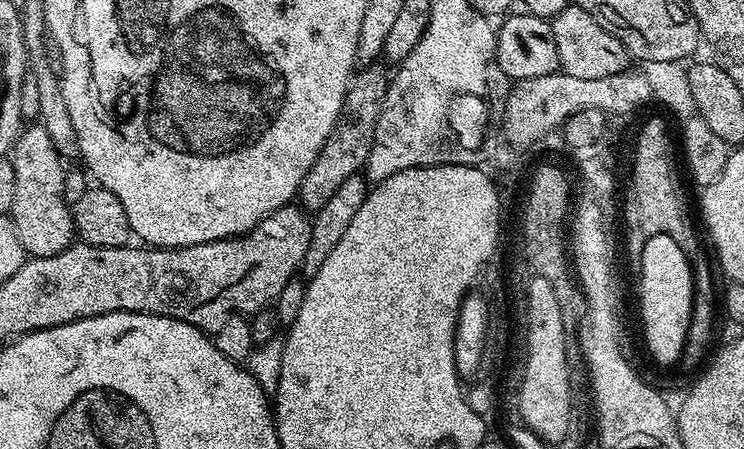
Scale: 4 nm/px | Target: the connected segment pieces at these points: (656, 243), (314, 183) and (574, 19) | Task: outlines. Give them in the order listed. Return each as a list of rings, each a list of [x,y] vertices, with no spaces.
[[[654,234],[643,241],[642,260],[646,262],[646,318],[648,324],[642,329],[648,352],[660,364],[679,365],[680,355],[686,342],[686,330],[690,326],[692,313],[692,271],[686,254],[678,247],[678,242],[666,234]]]
[[[373,62],[361,67],[349,83],[348,93],[344,99],[343,115],[336,121],[334,130],[325,142],[323,150],[318,154],[314,166],[310,166],[298,193],[299,203],[309,213],[314,214],[319,208],[326,206],[334,190],[338,190],[338,186],[342,186],[346,178],[357,175],[368,163],[370,146],[374,142],[374,130],[390,79],[389,73],[387,71],[384,73],[380,66],[379,63]]]
[[[569,2],[551,21],[554,30],[554,42],[558,46],[560,68],[574,78],[610,78],[630,68],[630,57],[626,46],[609,28],[604,27],[589,14],[585,8],[579,8]]]

